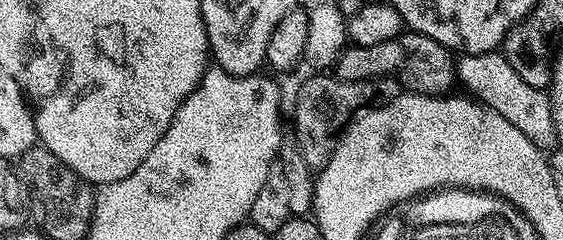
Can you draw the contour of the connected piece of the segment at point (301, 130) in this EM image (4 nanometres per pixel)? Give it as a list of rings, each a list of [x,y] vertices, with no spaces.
[[[315,72],[299,86],[299,95],[295,98],[295,131],[293,137],[299,144],[301,156],[305,156],[305,164],[309,164],[312,172],[318,172],[329,164],[335,151],[335,143],[339,135],[352,125],[356,114],[368,104],[384,106],[387,102],[399,97],[401,87],[397,78],[376,78],[366,82],[341,80],[327,72]]]

